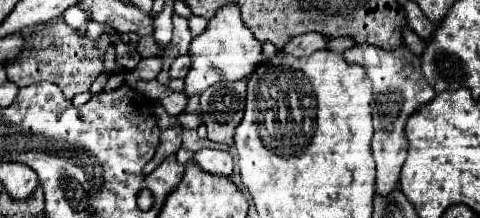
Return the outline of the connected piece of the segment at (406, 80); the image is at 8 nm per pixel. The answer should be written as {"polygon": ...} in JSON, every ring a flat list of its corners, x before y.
{"polygon":[[354,44,350,50,344,52,346,62,356,62,364,66,366,76,374,84,374,96,370,102,372,108,372,120,374,120,374,138,372,138,372,152,376,160,376,190,380,194,388,194,394,190,398,178,400,178,400,168,406,160,406,150,408,150,408,138,406,138,406,122,408,118,422,106,426,106,434,98,434,90,428,82,420,80,422,70,420,70,420,58,412,54,406,46,398,46,396,50,380,50,378,46,368,46,368,44]]}

